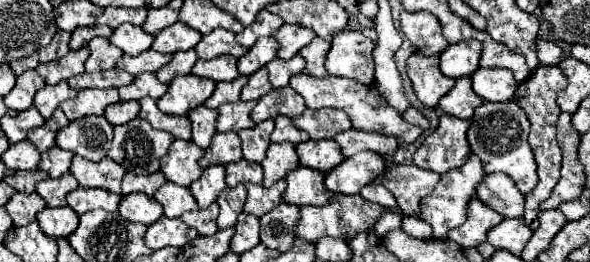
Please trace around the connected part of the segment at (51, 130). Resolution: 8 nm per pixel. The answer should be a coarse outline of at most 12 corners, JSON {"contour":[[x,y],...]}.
{"contour":[[56,109],[42,127],[30,129],[28,139],[44,153],[56,145],[56,133],[68,121]]}

